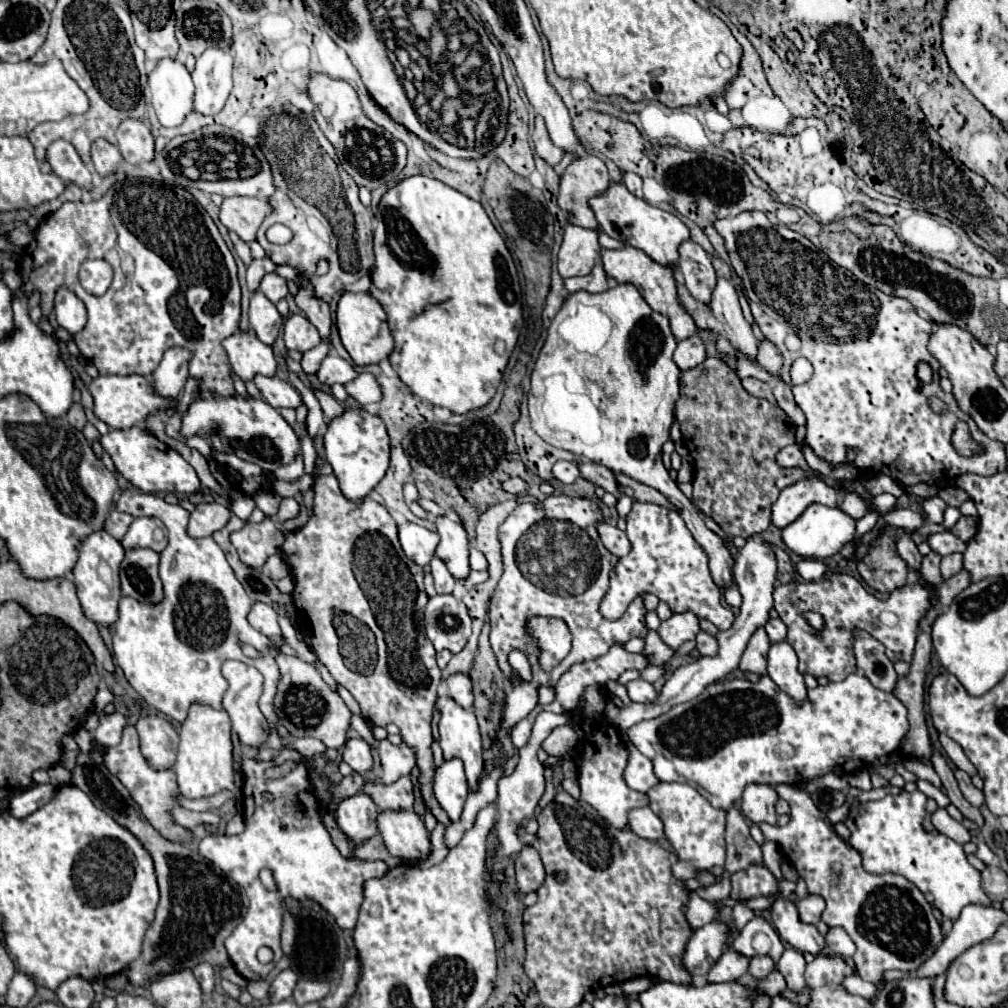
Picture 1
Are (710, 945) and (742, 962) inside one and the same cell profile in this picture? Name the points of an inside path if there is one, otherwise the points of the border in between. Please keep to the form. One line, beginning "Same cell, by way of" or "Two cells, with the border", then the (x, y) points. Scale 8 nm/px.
Two cells, with the border (706, 975), (706, 973), (710, 971), (710, 969), (716, 964), (716, 961), (720, 959), (720, 957), (725, 953), (725, 950), (727, 949)

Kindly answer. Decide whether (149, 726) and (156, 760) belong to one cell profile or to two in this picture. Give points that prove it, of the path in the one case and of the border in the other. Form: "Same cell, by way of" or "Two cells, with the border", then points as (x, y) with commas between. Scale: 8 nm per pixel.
Same cell, by way of (152, 743)

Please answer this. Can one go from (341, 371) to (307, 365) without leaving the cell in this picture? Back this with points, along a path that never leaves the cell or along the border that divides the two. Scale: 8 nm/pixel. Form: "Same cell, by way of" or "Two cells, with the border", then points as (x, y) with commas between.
Two cells, with the border (315, 375), (318, 372), (318, 369), (320, 368), (322, 361), (329, 355), (329, 352), (333, 350)

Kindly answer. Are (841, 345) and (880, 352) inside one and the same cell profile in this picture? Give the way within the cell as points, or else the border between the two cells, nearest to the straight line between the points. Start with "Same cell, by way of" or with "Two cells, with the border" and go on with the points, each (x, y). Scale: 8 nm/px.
Same cell, by way of (863, 349)

